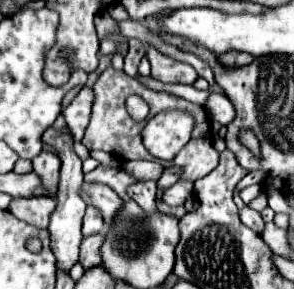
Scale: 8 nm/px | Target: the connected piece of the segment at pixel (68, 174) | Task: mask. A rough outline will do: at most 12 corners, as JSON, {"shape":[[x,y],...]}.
{"shape":[[49,127],[43,143],[61,159],[57,207],[47,231],[57,269],[79,259],[81,159],[69,129]]}

